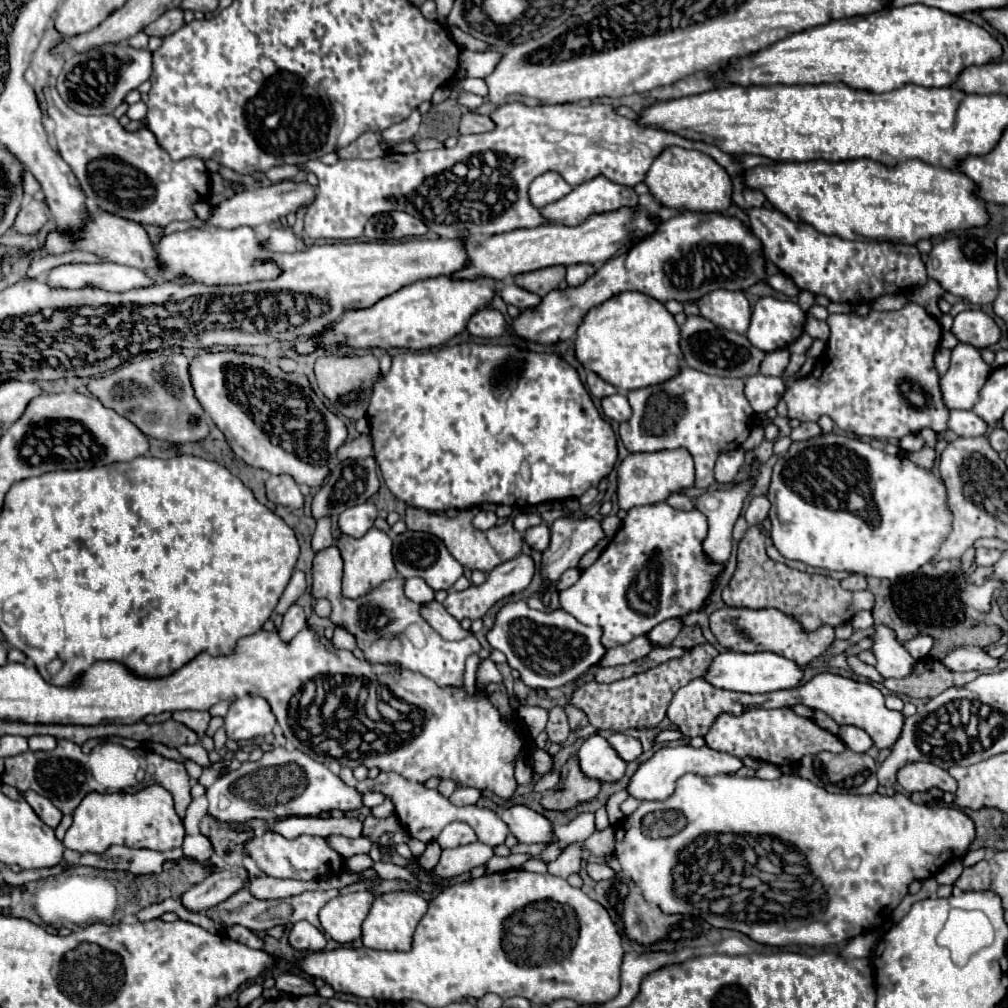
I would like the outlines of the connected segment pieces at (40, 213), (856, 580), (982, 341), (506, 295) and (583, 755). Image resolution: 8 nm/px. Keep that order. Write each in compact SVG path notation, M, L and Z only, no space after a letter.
M29 197L29 199L23 203L23 207L21 207L21 211L19 211L13 227L15 227L19 233L37 233L37 231L47 223L47 213L45 213L45 209L47 209L45 201Z
M849 575L847 579L843 579L843 581L841 581L841 587L851 589L851 591L855 591L855 589L865 589L865 587L867 587L867 581L865 581L865 577Z
M979 309L961 311L953 321L951 333L961 343L969 343L969 345L973 345L977 349L989 347L989 345L993 345L993 343L997 343L1001 339L999 327L993 323L993 319L989 315L985 315Z
M511 281L501 289L501 297L503 297L505 303L515 305L519 309L533 309L533 307L537 307L541 303L539 295L535 295L535 293L527 291L527 289L511 283Z
M599 733L587 737L581 743L579 759L585 775L589 775L591 779L601 779L601 783L619 781L625 775L627 763L617 755L611 743Z

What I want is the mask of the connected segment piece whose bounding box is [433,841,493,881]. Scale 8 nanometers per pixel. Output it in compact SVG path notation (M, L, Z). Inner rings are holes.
M481 841L461 845L455 849L445 849L441 853L439 865L433 869L443 881L449 881L453 877L461 877L469 873L473 867L485 865L493 857L493 849Z

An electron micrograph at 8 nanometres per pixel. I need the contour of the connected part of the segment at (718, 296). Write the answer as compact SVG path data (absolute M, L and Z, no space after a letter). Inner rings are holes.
M713 291L699 299L697 305L701 317L723 329L743 335L749 327L751 307L741 291Z

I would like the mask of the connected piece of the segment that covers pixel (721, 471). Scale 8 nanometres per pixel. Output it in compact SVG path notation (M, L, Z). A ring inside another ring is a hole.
M743 449L721 453L715 463L715 481L717 483L733 483L743 469L743 461L745 461Z

